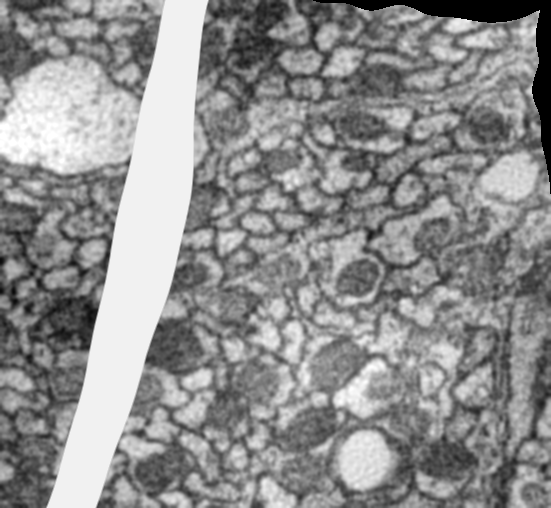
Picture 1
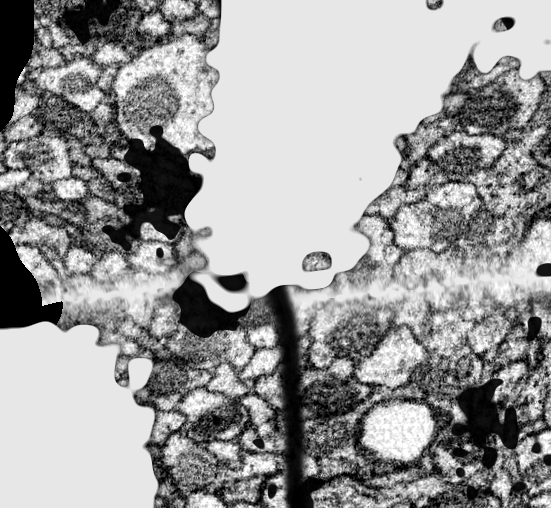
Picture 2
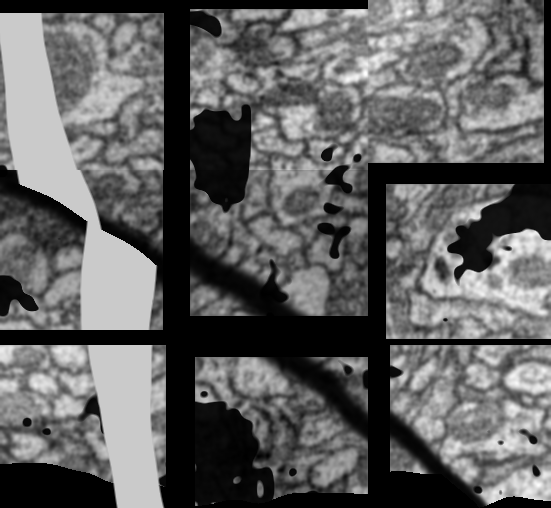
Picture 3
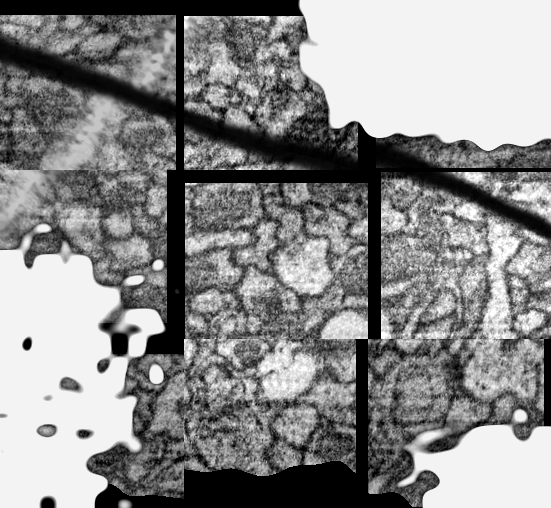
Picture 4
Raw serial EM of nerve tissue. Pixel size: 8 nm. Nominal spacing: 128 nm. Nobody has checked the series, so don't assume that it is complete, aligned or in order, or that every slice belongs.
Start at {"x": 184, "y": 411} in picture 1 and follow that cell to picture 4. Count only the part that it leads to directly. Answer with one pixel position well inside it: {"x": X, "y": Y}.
{"x": 136, "y": 252}

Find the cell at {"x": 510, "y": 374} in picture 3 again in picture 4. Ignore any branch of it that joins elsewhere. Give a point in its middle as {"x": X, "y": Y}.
{"x": 531, "y": 321}

